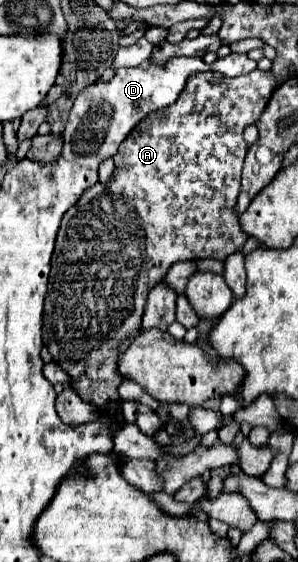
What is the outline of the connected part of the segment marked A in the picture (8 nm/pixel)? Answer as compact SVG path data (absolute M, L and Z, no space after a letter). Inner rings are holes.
M255 69L233 79L215 71L195 73L173 105L149 113L121 143L113 157L113 177L107 183L89 187L63 215L45 297L43 343L49 347L55 363L73 377L73 389L79 397L97 405L99 411L107 401L121 401L117 387L123 377L117 373L117 357L139 333L147 295L161 283L165 271L179 261L207 257L225 261L227 255L241 251L247 241L235 213L247 153L243 129L259 119L273 89L275 79L271 71Z

